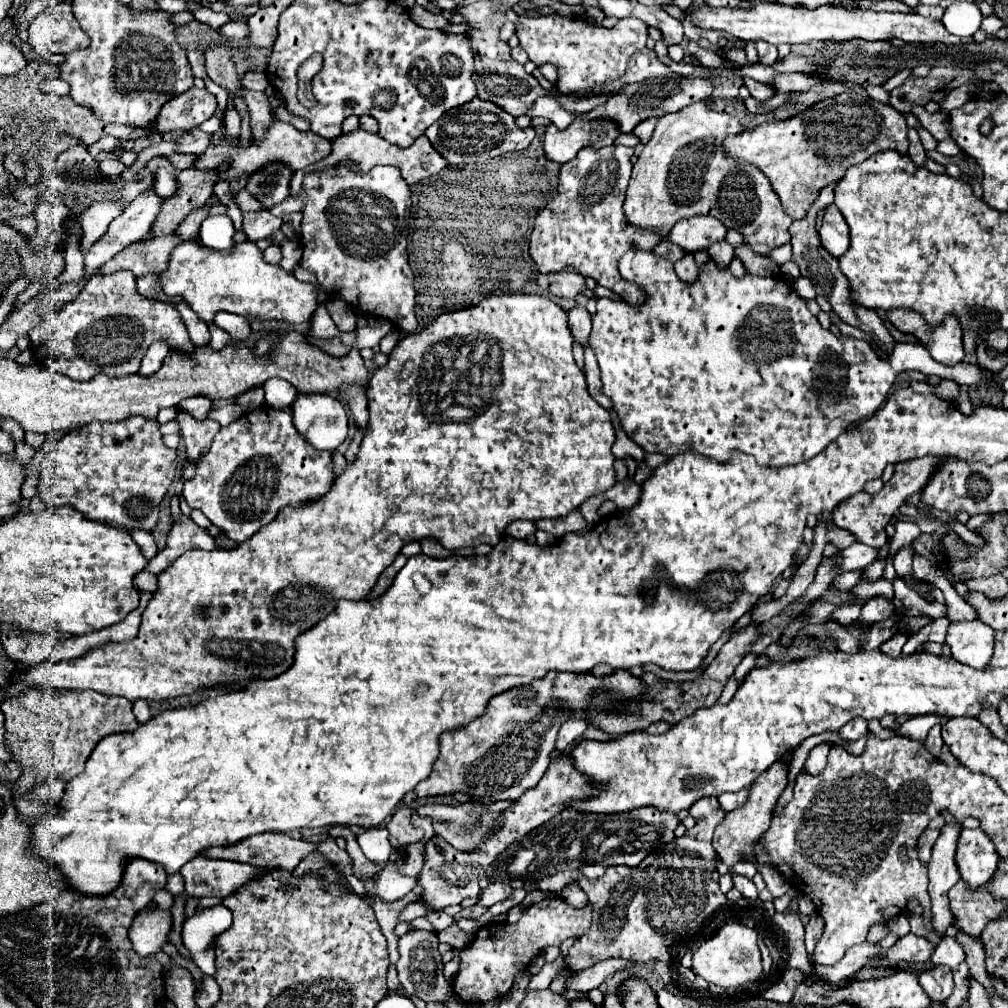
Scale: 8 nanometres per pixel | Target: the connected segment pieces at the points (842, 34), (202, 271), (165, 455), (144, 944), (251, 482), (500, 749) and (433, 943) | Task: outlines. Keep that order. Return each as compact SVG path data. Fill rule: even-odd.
M758 3L754 7L698 7L694 11L694 21L702 29L716 29L726 31L736 39L762 39L772 45L780 43L810 43L810 41L848 41L848 39L866 39L866 41L884 41L884 39L902 39L904 43L972 43L974 37L956 37L952 35L940 21L930 17L922 17L916 13L876 13L876 11L862 11L862 9L844 9L836 5L822 5L816 9L808 9L804 5L780 5L780 3Z
M184 241L172 251L170 265L160 275L160 283L166 295L180 295L184 301L188 301L188 305L204 323L212 323L216 311L230 311L248 315L250 319L284 319L292 325L298 325L308 321L318 305L318 291L312 283L302 283L282 267L264 263L262 251L252 241L244 241L228 251L200 249L194 241ZM184 249L194 251L184 255Z
M128 417L120 423L90 423L84 429L76 429L64 435L56 449L48 453L40 471L38 493L48 507L72 505L92 521L104 521L108 525L122 527L126 531L146 529L152 531L158 521L158 505L166 495L176 471L176 451L162 443L158 421L144 417Z
M140 911L132 925L132 945L134 951L144 953L144 957L160 951L162 943L166 943L166 935L172 925L172 915L168 911Z
M260 407L244 413L240 419L222 427L208 453L194 463L194 477L184 483L184 499L192 509L200 509L212 525L220 527L224 535L242 543L250 539L260 527L268 525L284 505L296 505L324 495L334 479L330 453L312 449L308 441L296 431L292 421L292 409L276 411L272 407Z
M550 671L544 679L534 679L530 685L524 687L512 687L500 695L494 695L484 715L476 717L468 725L462 725L458 729L452 729L448 733L440 735L440 755L434 763L434 771L428 779L420 781L416 785L418 797L430 797L430 795L448 795L458 791L468 791L472 799L490 803L498 799L518 799L524 791L538 785L542 775L548 769L550 763L550 747L554 747L556 735L560 725L570 719L572 715L576 719L588 719L588 707L594 707L598 711L618 711L618 713L634 713L640 709L640 703L648 695L648 685L634 677L630 671L614 671L606 677L596 677L592 673L564 673L564 671Z
M416 929L416 931L408 931L406 935L400 937L398 941L398 951L400 951L400 959L396 963L398 969L398 977L400 983L404 985L404 989L410 995L420 997L422 1001L444 1001L448 997L452 997L452 985L444 979L442 975L442 957L438 953L438 935L426 929Z

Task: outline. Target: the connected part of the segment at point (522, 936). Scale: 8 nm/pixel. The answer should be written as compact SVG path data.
M548 895L540 903L530 905L518 923L488 925L480 929L474 941L460 953L460 971L454 979L454 991L466 1003L488 1003L504 997L514 983L514 977L528 969L530 961L540 955L544 947L560 945L572 935L584 935L590 925L590 907L578 911L562 897Z

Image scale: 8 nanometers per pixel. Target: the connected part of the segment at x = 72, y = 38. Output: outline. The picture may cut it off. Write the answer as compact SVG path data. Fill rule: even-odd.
M60 3L38 13L28 27L28 43L42 57L52 53L70 53L88 45L88 35L72 15L70 3Z

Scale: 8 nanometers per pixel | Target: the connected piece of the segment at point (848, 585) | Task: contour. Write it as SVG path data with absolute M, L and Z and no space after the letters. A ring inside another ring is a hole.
M862 569L850 571L838 575L832 582L831 586L839 591L851 590L862 580Z

